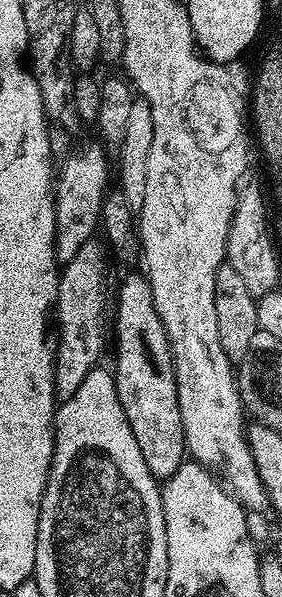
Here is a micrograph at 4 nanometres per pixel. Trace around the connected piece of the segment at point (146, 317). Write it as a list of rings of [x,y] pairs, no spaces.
[[[145,274],[130,275],[122,283],[118,291],[118,321],[114,333],[118,337],[118,352],[114,355],[112,374],[116,393],[120,397],[120,405],[124,409],[124,417],[128,417],[128,425],[132,425],[132,433],[136,437],[136,445],[140,445],[140,454],[155,479],[170,479],[182,463],[187,462],[188,452],[184,437],[184,421],[180,421],[180,401],[178,386],[174,372],[174,358],[170,352],[170,342],[166,336],[164,325],[156,313],[156,305],[150,281]]]

